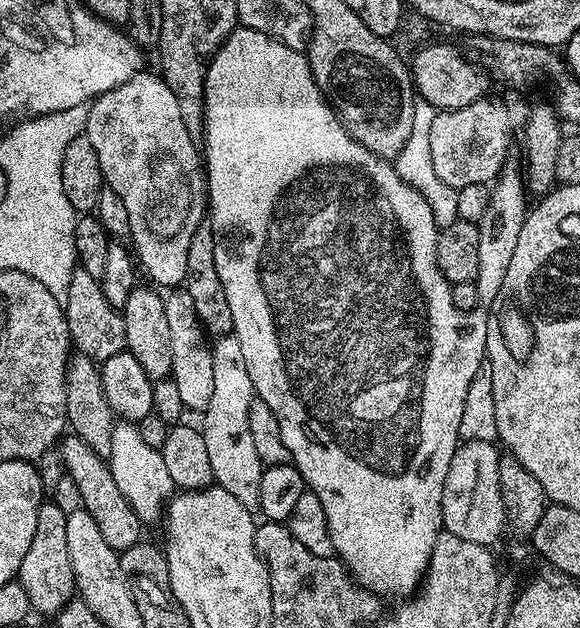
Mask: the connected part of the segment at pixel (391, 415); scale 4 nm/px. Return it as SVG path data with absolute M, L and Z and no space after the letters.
M237 27L235 32L228 35L224 45L208 62L208 73L204 79L204 135L202 137L202 163L206 169L206 187L208 190L207 207L210 209L210 227L214 238L214 266L218 266L218 278L222 278L222 286L226 286L226 298L230 302L230 314L232 315L232 332L242 342L242 358L246 358L246 370L250 370L250 382L252 391L270 410L274 410L274 418L278 418L278 430L282 434L282 442L286 442L286 450L292 455L291 463L302 474L305 485L314 494L318 494L318 502L322 502L322 510L326 510L326 522L330 530L330 542L334 542L336 556L348 570L348 575L372 592L381 597L396 596L395 598L408 598L421 587L422 581L428 570L428 563L434 550L434 542L442 531L442 486L446 486L446 474L450 474L450 458L454 458L456 449L461 443L460 427L462 426L462 406L466 402L466 390L470 390L470 382L474 382L474 374L485 367L486 364L486 326L487 315L483 311L463 312L454 306L452 297L452 285L442 274L438 266L436 251L438 250L438 234L440 229L434 222L434 214L418 194L402 178L398 178L395 167L389 161L383 160L376 152L366 150L354 138L350 138L343 126L340 125L340 117L336 115L332 105L324 99L324 93L320 91L314 82L312 71L308 65L308 58L304 52L295 52L290 46L262 34L258 30Z

